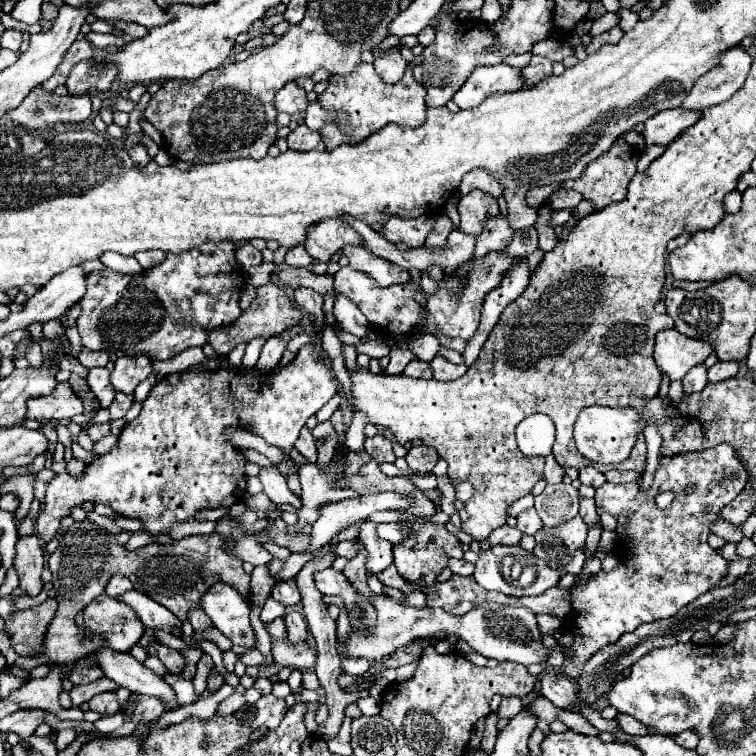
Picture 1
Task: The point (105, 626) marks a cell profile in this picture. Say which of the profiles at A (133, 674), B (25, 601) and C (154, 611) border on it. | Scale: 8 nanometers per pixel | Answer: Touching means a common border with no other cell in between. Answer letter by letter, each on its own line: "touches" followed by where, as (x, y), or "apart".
A: touches (116, 650)
B: apart
C: touches (134, 610)

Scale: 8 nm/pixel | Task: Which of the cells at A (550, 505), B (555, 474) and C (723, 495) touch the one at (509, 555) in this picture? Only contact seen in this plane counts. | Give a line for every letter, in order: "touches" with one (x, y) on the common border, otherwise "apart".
A: apart
B: apart
C: touches (492, 589)

